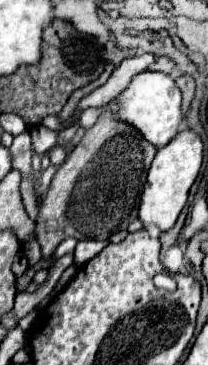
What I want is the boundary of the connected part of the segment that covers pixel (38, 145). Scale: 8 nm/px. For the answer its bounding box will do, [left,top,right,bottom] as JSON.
[32,127,58,153]

